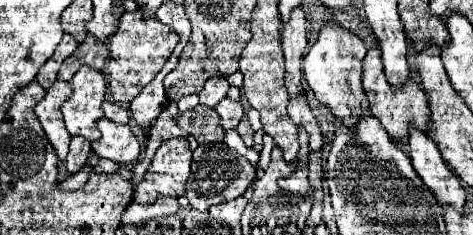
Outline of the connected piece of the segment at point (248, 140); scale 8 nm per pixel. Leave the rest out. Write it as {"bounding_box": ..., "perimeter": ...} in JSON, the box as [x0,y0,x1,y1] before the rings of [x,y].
{"bounding_box":[236,115,254,147],"perimeter":[[[246,115],[240,119],[236,131],[238,131],[240,137],[244,139],[244,143],[250,147],[250,145],[252,145],[252,135],[254,135],[254,131],[252,131],[252,127],[250,127],[250,123],[248,123],[248,119],[246,119]]]}

